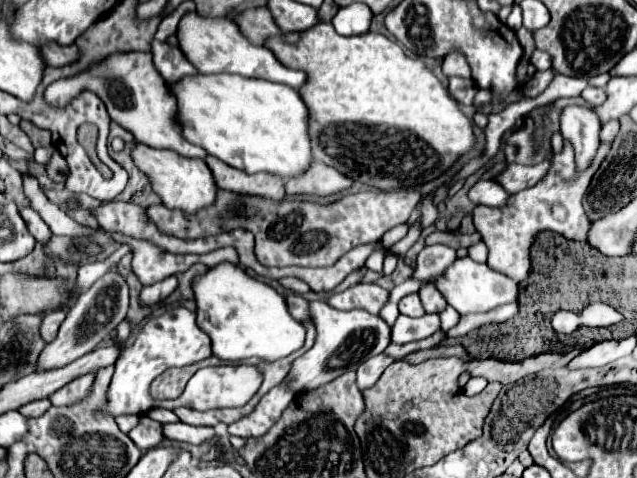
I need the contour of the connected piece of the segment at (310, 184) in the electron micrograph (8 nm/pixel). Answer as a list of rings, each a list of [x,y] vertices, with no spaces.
[[[314,161],[310,171],[306,175],[288,179],[286,191],[288,195],[316,195],[316,197],[328,197],[334,193],[340,193],[344,189],[352,187],[352,179],[342,175],[340,171],[334,171],[334,167],[326,167],[324,163]]]

